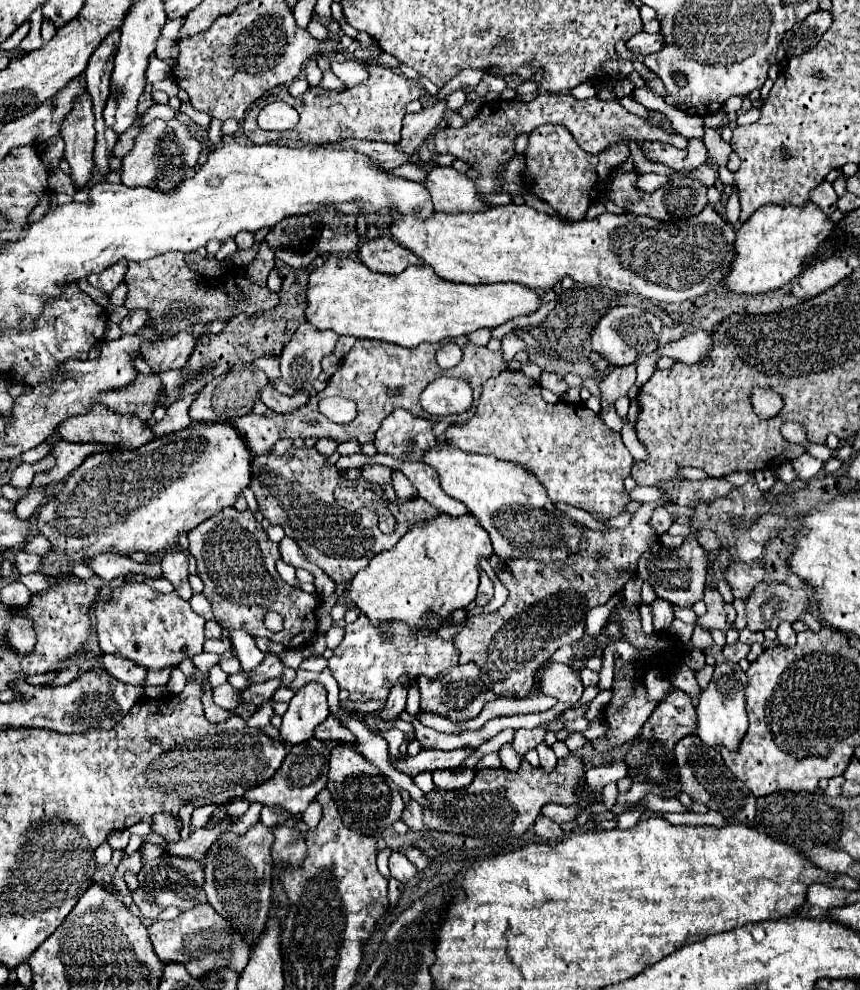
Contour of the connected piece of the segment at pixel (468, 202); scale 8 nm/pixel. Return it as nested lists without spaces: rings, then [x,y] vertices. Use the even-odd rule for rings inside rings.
[[[432,167],[426,177],[426,189],[430,191],[434,209],[438,213],[462,213],[482,211],[486,205],[480,201],[474,181],[468,175],[458,173],[454,167]]]

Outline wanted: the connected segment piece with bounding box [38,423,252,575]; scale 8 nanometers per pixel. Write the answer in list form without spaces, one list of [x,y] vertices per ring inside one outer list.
[[[210,423],[196,427],[190,425],[132,451],[126,449],[88,457],[68,475],[62,491],[40,507],[38,529],[54,545],[54,551],[44,557],[42,571],[50,575],[68,575],[68,565],[82,563],[84,559],[90,559],[98,553],[158,553],[176,547],[178,531],[190,531],[224,507],[234,505],[236,495],[250,485],[250,461],[252,453],[246,449],[244,439],[238,435],[238,431],[234,431],[234,427],[230,427],[230,423]]]

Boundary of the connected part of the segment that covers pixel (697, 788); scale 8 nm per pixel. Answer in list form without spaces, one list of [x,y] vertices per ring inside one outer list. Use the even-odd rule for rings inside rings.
[[[688,735],[676,743],[674,749],[678,775],[682,783],[682,791],[692,797],[696,803],[704,803],[708,809],[724,815],[726,823],[744,823],[750,825],[756,815],[756,797],[748,791],[748,787],[737,779],[728,767],[724,765],[722,755],[704,745],[696,735]]]

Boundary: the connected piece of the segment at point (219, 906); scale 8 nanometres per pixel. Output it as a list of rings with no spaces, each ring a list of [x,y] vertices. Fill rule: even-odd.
[[[262,823],[250,827],[246,835],[220,835],[208,851],[208,863],[204,869],[204,891],[208,903],[218,911],[218,915],[230,921],[242,939],[250,943],[250,949],[258,945],[262,933],[266,931],[272,907],[272,843],[274,835]]]

